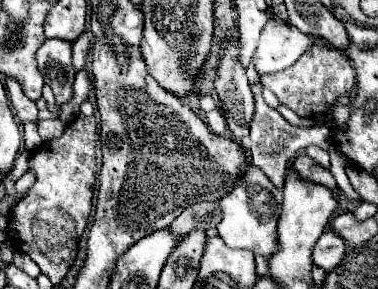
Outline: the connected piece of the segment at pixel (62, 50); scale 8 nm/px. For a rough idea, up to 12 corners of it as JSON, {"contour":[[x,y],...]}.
{"contour":[[47,39],[39,71],[59,105],[71,101],[71,43]]}

